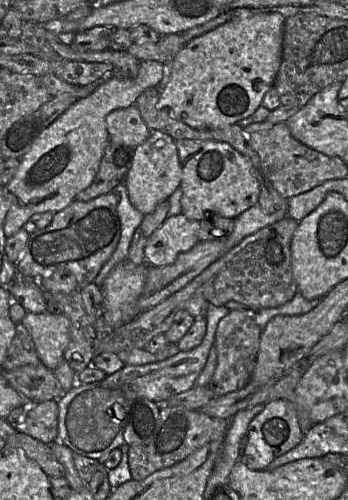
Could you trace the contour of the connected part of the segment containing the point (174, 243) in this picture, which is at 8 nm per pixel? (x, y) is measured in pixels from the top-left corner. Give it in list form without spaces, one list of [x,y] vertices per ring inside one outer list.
[[[184,214],[168,216],[146,244],[145,262],[152,266],[172,264],[179,254],[192,249],[198,242],[200,221],[189,220]]]

